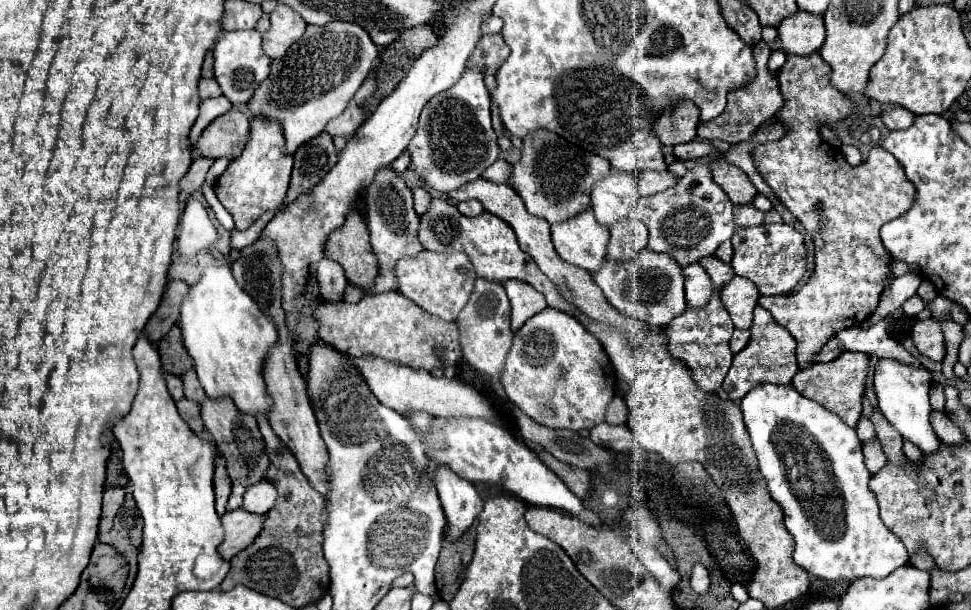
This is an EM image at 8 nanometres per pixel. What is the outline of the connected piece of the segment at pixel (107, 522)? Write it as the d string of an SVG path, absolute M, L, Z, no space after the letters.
M106 488L104 492L104 502L102 502L102 516L100 516L100 526L98 526L98 534L106 534L112 528L112 520L118 512L118 508L124 502L124 488Z

